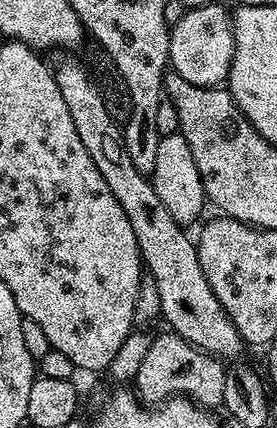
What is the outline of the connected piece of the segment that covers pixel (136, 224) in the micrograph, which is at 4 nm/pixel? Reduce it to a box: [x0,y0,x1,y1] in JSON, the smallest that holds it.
[51,59,243,360]

